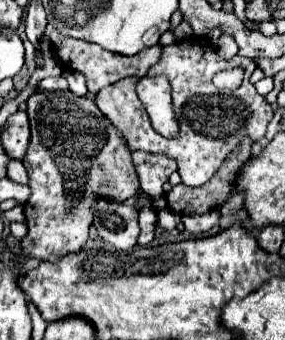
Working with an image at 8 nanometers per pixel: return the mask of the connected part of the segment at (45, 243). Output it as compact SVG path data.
M40 91L30 95L28 99L28 117L32 139L24 161L28 171L28 186L32 189L30 199L26 201L26 225L28 235L20 241L20 251L28 259L40 261L58 261L68 253L78 253L88 241L88 231L92 225L94 205L100 199L108 201L126 201L138 193L138 177L134 171L134 163L130 159L130 151L126 149L120 133L112 127L110 121L100 113L88 97L78 97L72 91Z

